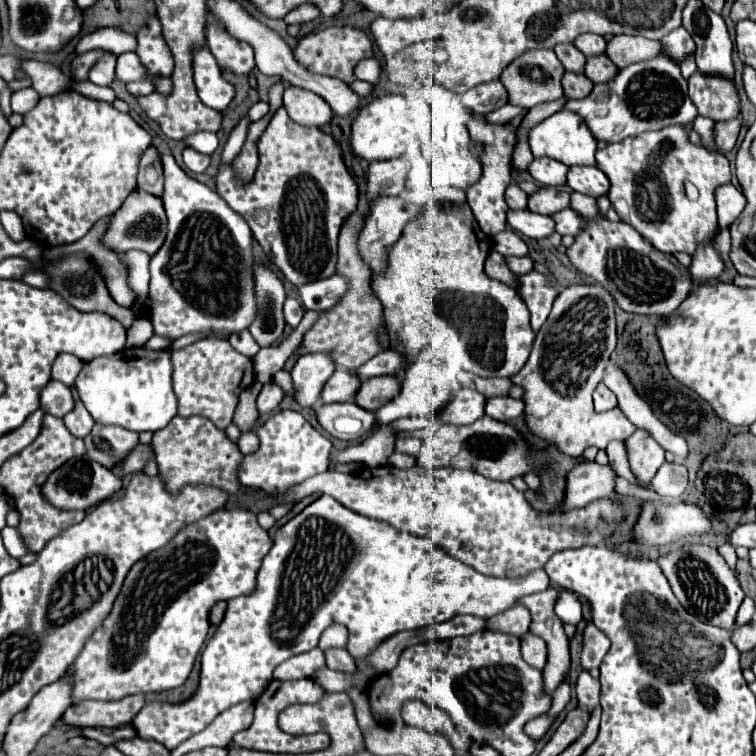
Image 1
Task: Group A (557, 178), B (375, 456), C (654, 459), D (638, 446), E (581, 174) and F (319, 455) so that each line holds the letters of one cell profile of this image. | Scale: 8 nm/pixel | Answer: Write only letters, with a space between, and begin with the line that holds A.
A
B
C D
E
F

